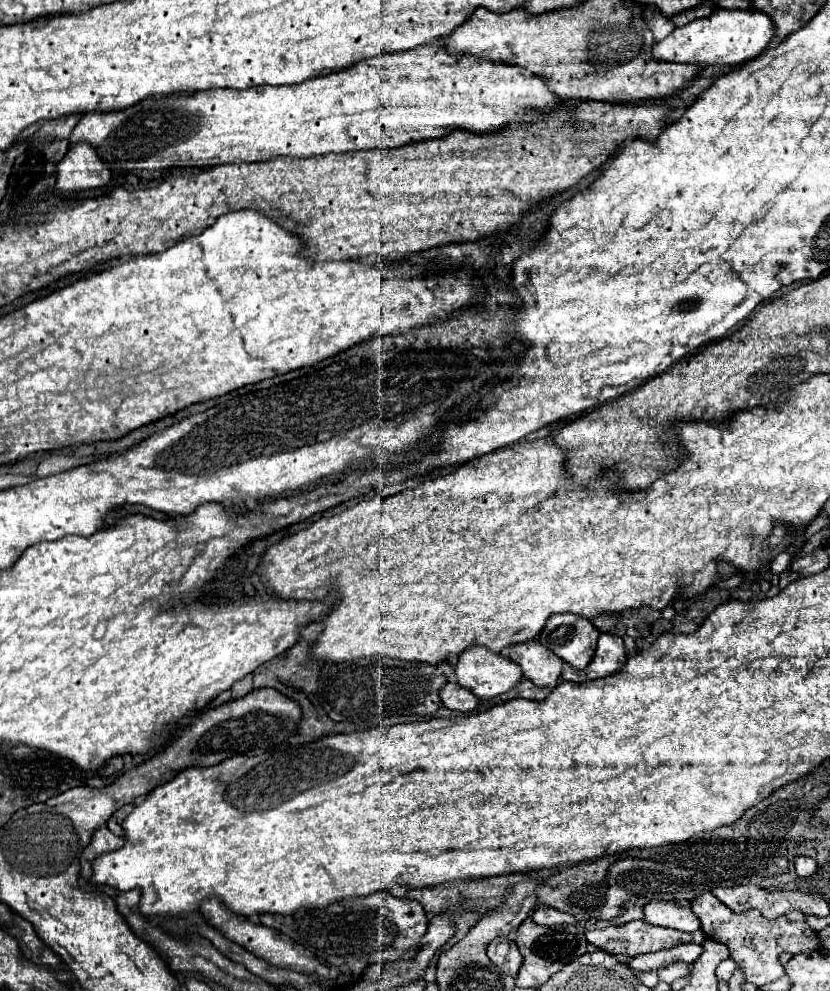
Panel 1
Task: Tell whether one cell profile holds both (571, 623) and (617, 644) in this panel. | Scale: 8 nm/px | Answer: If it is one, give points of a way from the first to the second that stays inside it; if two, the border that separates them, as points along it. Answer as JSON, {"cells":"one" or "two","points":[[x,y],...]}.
{"cells":"two","points":[[579,671],[584,670],[589,665],[589,662],[592,662],[593,656],[596,654],[597,651],[597,642],[599,641],[600,635],[602,633]]}

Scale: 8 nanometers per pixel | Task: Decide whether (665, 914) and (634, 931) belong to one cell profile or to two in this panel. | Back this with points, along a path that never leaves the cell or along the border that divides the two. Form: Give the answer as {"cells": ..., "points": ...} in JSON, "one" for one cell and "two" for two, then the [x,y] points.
{"cells":"two","points":[[643,919],[647,924],[675,929],[681,932],[693,933],[700,931]]}

